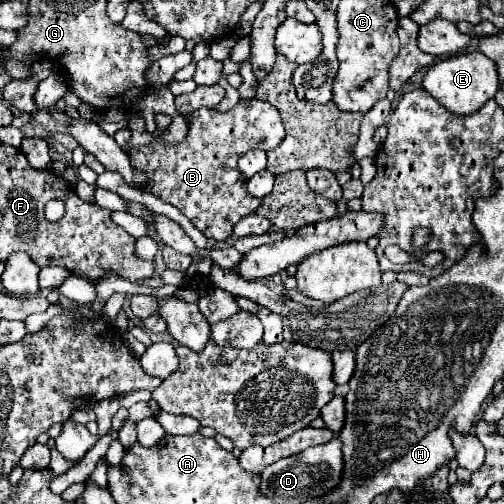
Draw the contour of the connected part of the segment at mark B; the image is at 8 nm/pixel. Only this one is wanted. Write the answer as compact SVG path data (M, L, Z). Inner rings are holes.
M256 98L238 100L238 104L228 112L200 108L200 110L194 110L192 114L188 114L184 118L188 118L188 136L182 142L164 142L164 140L156 138L148 146L140 146L140 148L130 150L130 162L138 172L142 172L146 176L146 184L142 184L144 192L154 194L156 198L176 206L206 238L226 240L226 236L230 236L230 228L242 216L252 214L260 204L258 198L248 198L246 184L240 182L242 176L236 168L236 162L248 150L276 148L284 140L282 120L270 104L260 102Z

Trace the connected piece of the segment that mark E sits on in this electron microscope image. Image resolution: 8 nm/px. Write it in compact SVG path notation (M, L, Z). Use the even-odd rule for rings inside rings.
M464 52L464 54L456 54L446 60L436 62L426 72L422 88L430 92L450 112L470 114L482 108L498 92L498 70L496 70L494 60L490 60L482 52Z

